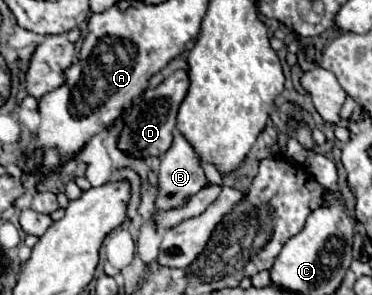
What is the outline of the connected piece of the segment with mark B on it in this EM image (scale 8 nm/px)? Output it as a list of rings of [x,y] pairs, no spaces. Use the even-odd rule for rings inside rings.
[[[176,130],[172,146],[164,152],[160,162],[156,210],[166,212],[184,208],[204,186],[206,178],[198,156],[186,138]]]

